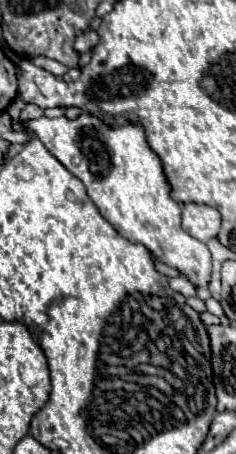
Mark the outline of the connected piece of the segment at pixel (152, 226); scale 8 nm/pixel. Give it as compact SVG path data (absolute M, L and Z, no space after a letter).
M82 112L78 118L38 118L38 120L30 120L28 126L36 132L38 140L46 146L46 150L56 156L66 170L70 170L74 176L78 176L86 190L88 196L92 198L92 202L98 206L98 210L102 212L102 216L130 242L140 242L144 244L160 262L178 268L188 280L192 280L196 286L206 286L210 280L210 250L206 248L204 242L192 238L190 234L186 234L180 226L180 216L182 216L182 204L178 204L172 198L172 188L166 180L164 168L160 158L156 156L156 152L148 146L146 142L146 132L142 128L142 124L138 122L126 122L124 126L116 128L116 126L108 126L104 124L100 118Z

